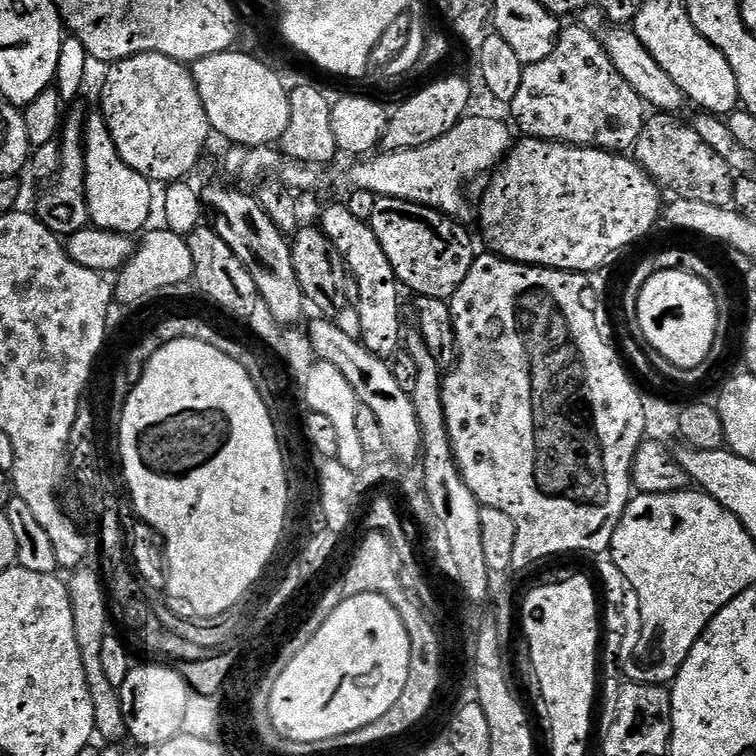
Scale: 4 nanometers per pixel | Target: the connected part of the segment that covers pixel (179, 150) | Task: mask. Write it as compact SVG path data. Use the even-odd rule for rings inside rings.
M143 52L117 60L107 71L104 89L100 92L99 111L110 130L110 138L114 138L114 146L122 162L126 162L130 170L153 182L180 182L188 178L195 170L210 137L206 110L203 109L191 71L181 61L171 60L157 52Z

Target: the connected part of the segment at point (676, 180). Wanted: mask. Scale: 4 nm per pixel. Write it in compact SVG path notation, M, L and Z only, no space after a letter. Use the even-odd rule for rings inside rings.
M652 114L645 119L642 134L638 138L634 149L634 159L643 168L644 173L650 177L665 193L673 192L673 197L694 202L706 202L710 206L726 208L732 204L736 176L726 166L726 162L716 151L710 150L706 142L697 134L695 127L679 124L677 117L672 114Z

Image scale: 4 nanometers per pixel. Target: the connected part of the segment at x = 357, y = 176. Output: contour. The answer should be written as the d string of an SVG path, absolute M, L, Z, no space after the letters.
M465 115L449 132L442 134L442 138L426 146L397 152L383 151L380 156L368 158L373 160L353 163L356 165L348 172L351 187L370 191L377 198L398 198L427 208L437 208L446 216L464 218L468 212L464 184L478 179L483 172L491 173L508 155L514 143L511 127L508 129L502 121L492 116L472 115Z

